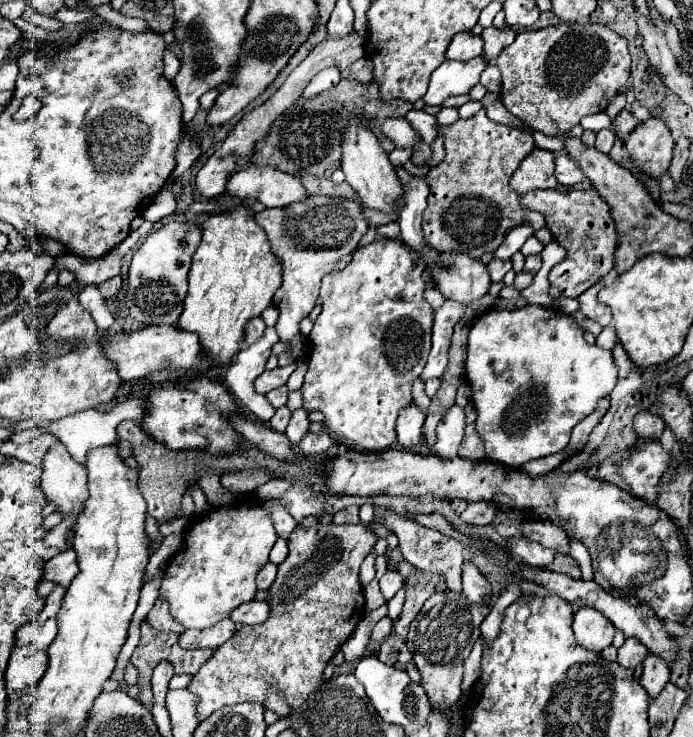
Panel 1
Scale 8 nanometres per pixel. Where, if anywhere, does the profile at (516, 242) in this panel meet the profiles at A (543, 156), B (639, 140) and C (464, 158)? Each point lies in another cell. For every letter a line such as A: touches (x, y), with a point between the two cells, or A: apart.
A: apart
B: apart
C: touches (511, 229)

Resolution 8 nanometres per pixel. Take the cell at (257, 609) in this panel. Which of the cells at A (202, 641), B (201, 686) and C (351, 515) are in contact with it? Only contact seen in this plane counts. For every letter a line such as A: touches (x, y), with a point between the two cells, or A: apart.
A: touches (233, 621)
B: touches (262, 620)
C: apart

